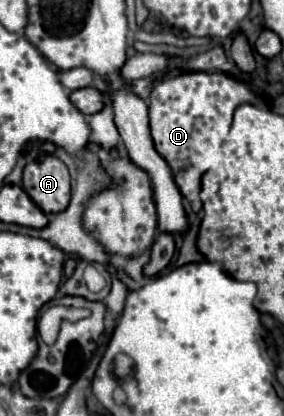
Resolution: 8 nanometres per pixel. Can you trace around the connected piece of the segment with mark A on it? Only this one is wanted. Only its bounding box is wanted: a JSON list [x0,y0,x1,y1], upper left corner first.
[24,154,70,212]

